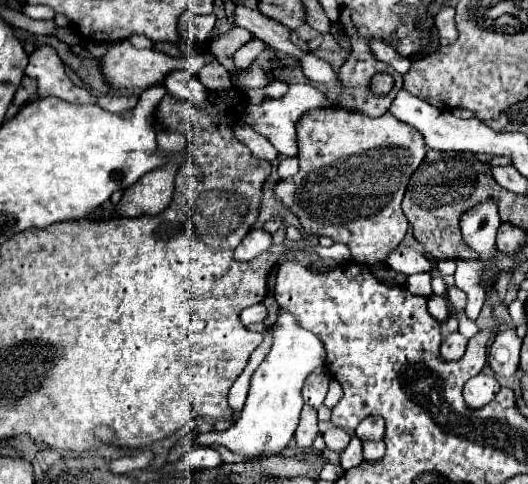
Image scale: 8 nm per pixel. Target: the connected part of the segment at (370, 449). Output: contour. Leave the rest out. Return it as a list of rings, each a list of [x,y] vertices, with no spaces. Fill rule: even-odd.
[[[368,441],[368,443],[364,443],[364,461],[376,463],[378,459],[382,459],[384,453],[386,453],[386,447],[384,447],[382,441],[378,441],[378,443]]]

